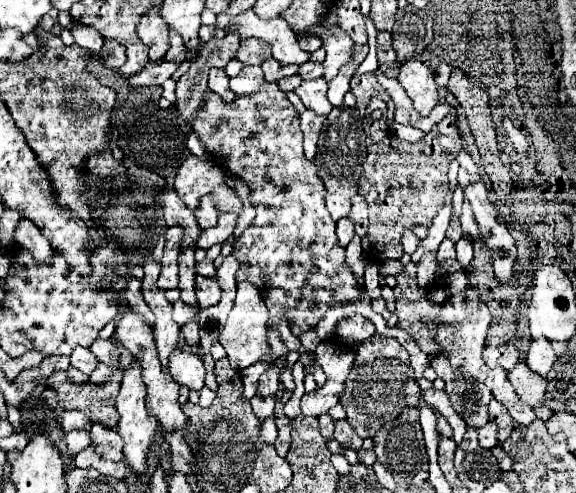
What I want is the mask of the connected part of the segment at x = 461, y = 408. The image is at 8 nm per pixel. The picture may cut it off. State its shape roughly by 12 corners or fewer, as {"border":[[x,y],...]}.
{"border":[[472,377],[446,383],[454,411],[478,429],[488,423],[492,393]]}

